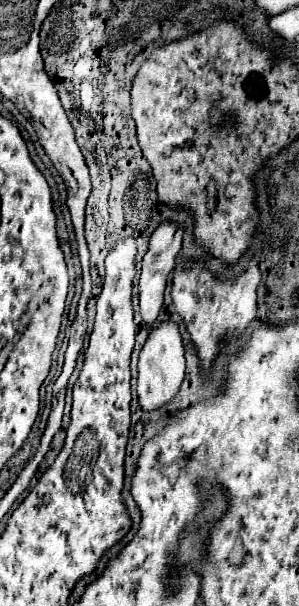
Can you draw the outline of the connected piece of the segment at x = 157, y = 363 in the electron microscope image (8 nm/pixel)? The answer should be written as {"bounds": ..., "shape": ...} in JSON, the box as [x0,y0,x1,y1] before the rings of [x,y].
{"bounds":[138,321,186,411],"shape":[[[164,321],[160,327],[156,327],[138,361],[138,403],[144,411],[154,411],[164,405],[168,405],[180,391],[180,385],[184,381],[186,373],[186,363],[184,363],[184,347],[182,347],[182,337],[178,331],[178,325],[172,321]]]}

